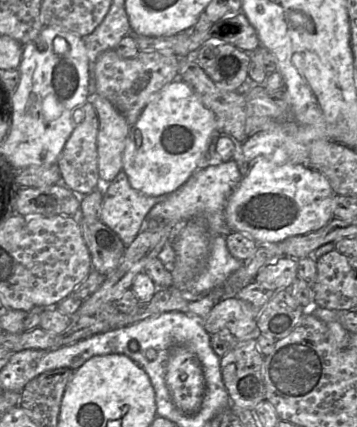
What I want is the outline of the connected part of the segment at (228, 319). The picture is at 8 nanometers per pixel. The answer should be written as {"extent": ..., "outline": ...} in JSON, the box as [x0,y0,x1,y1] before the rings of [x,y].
{"extent":[202,297,260,340],"outline":[[[235,297],[223,298],[214,305],[202,320],[202,325],[210,335],[227,329],[236,340],[256,340],[260,335],[255,318]]]}

